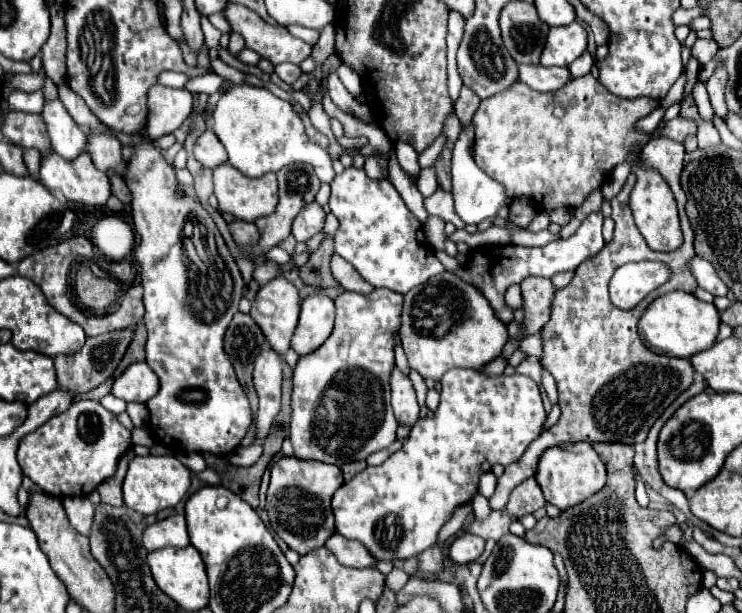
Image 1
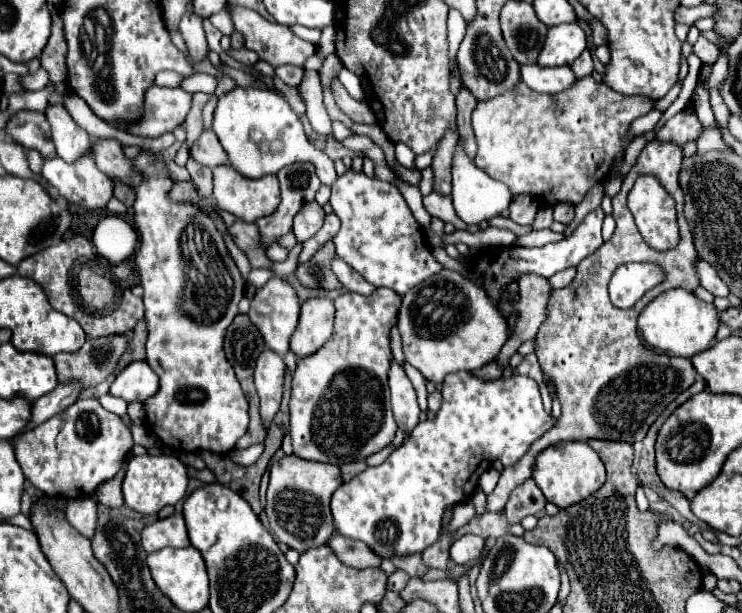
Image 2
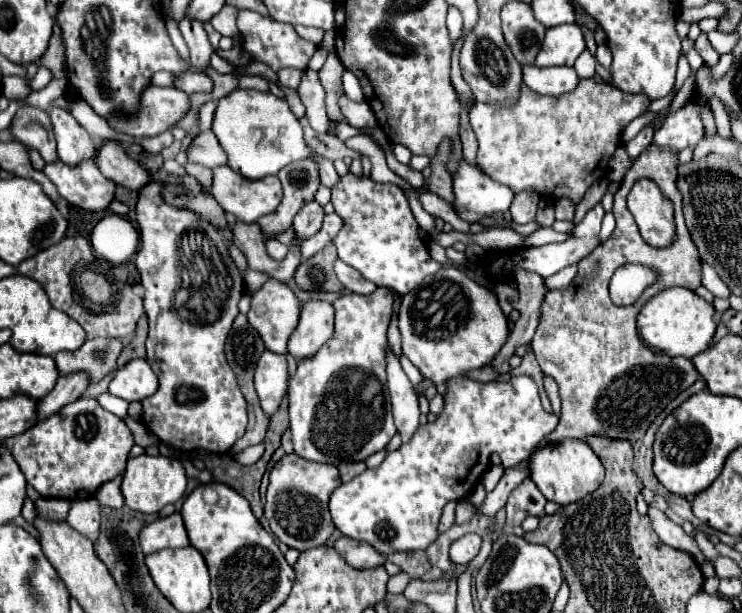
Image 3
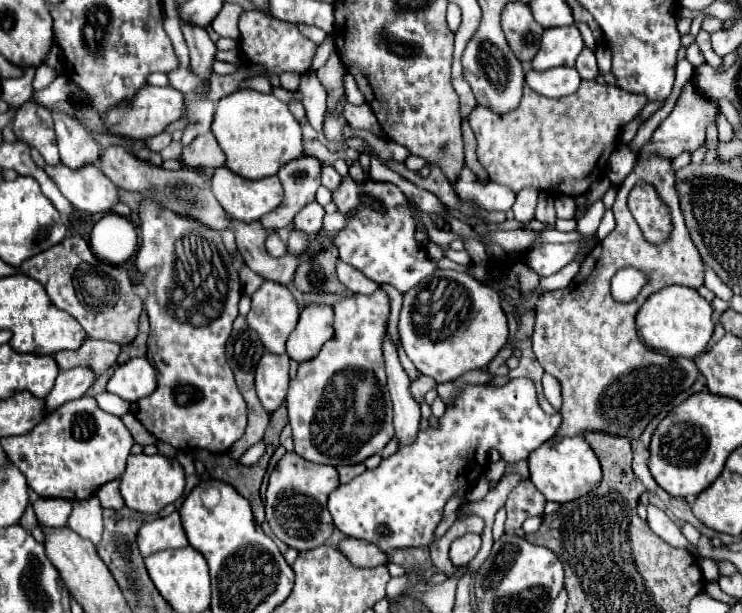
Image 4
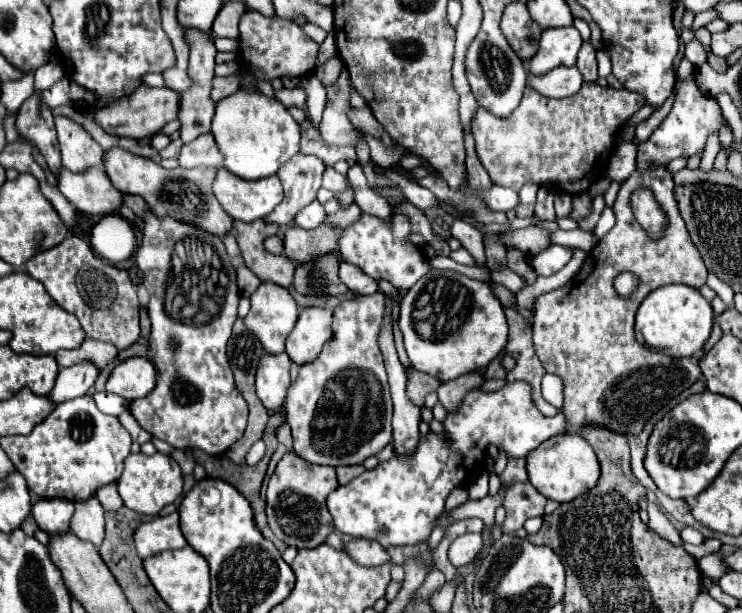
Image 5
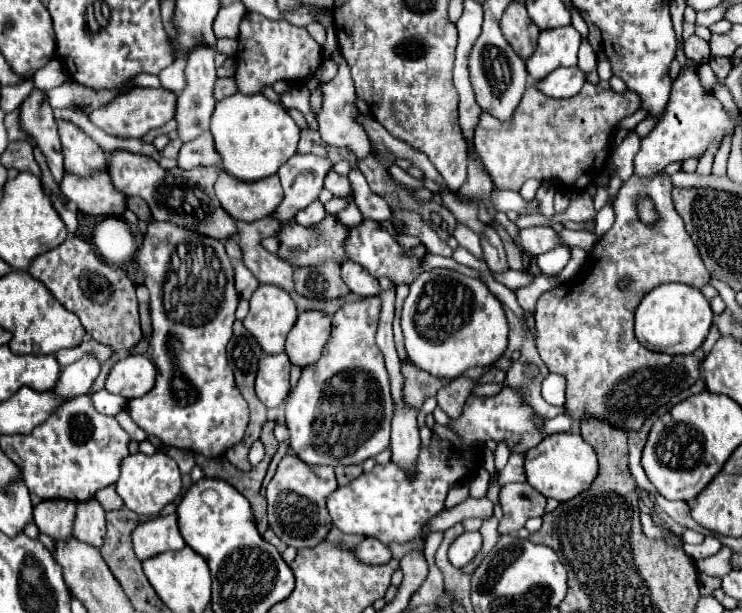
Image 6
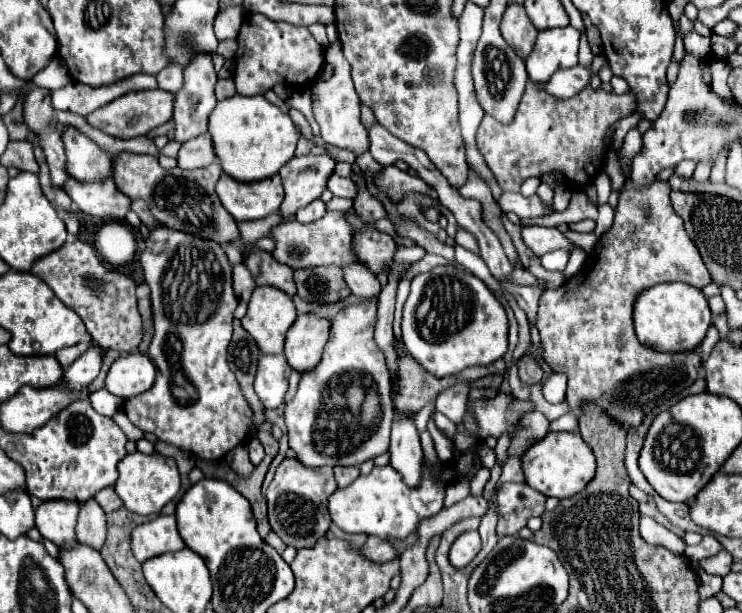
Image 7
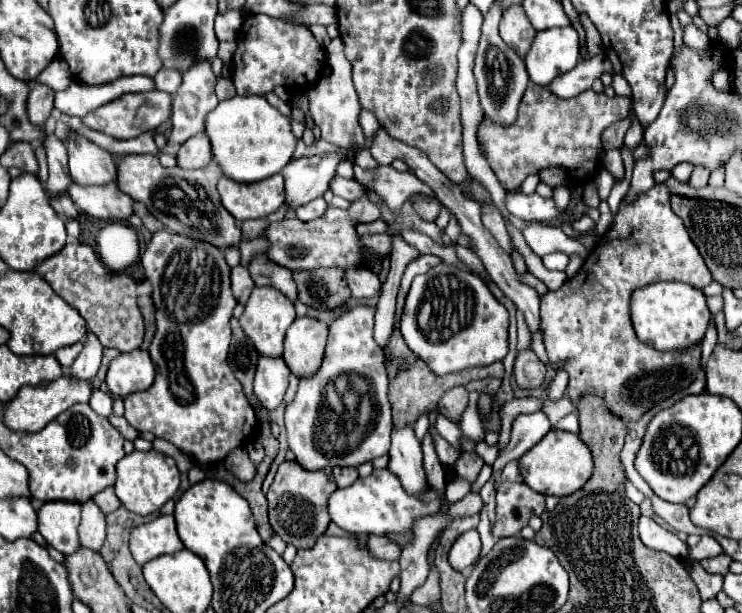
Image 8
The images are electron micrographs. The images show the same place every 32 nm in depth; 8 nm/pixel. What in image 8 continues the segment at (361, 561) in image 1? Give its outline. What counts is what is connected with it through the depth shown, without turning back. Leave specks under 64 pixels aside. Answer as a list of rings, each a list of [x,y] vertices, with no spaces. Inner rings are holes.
[[[370,536],[366,548],[370,550],[370,554],[374,558],[382,558],[382,560],[398,560],[400,558],[400,546],[394,544],[386,536]]]

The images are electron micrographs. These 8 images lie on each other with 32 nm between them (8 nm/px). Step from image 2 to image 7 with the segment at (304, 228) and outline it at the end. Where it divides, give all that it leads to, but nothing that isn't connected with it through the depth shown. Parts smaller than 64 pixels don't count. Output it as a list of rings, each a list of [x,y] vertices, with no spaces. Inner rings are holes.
[[[314,200],[312,204],[308,204],[296,212],[296,220],[300,224],[310,224],[314,220],[320,220],[324,214],[326,214],[326,204],[322,200]]]

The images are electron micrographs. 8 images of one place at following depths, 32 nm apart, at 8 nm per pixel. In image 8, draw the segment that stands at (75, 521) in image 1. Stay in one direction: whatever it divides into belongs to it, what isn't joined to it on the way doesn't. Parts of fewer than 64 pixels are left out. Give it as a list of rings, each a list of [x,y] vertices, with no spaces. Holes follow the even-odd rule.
[[[88,500],[82,504],[82,522],[78,526],[80,544],[86,548],[100,550],[106,538],[106,516],[100,512],[100,508],[94,504],[94,500]]]

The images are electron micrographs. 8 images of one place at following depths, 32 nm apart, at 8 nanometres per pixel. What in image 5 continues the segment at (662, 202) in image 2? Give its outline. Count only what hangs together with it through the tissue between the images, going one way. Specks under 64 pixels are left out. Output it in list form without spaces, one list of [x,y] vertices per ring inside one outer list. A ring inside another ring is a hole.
[[[638,188],[630,198],[630,206],[632,206],[632,212],[634,212],[638,224],[646,230],[648,238],[658,240],[666,228],[666,214],[660,208],[660,204],[656,202],[652,190]]]

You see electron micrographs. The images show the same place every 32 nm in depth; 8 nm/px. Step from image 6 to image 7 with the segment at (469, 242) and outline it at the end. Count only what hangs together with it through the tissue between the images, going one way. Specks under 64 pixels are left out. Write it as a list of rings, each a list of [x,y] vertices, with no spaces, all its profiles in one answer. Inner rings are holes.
[[[460,228],[455,236],[455,241],[458,245],[479,254],[479,247],[476,238],[463,228]]]

